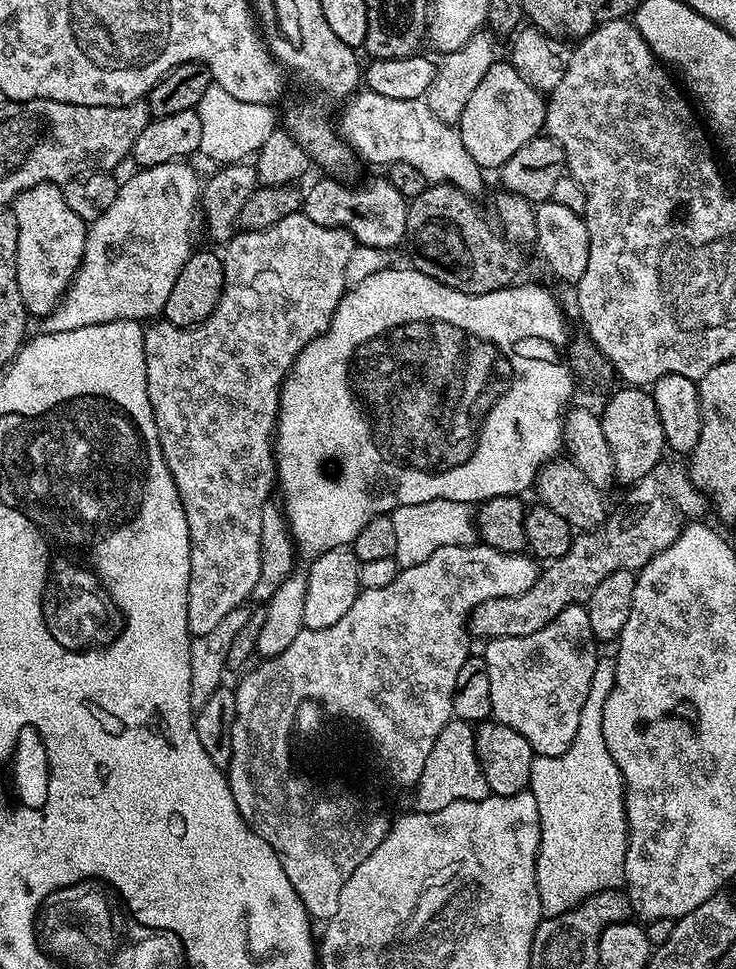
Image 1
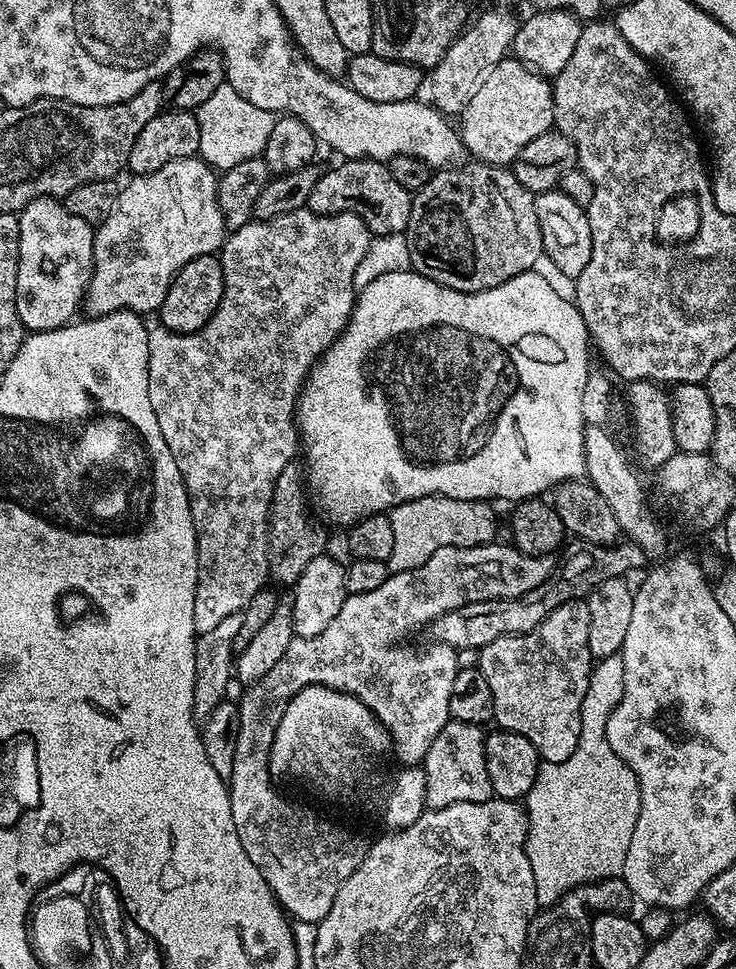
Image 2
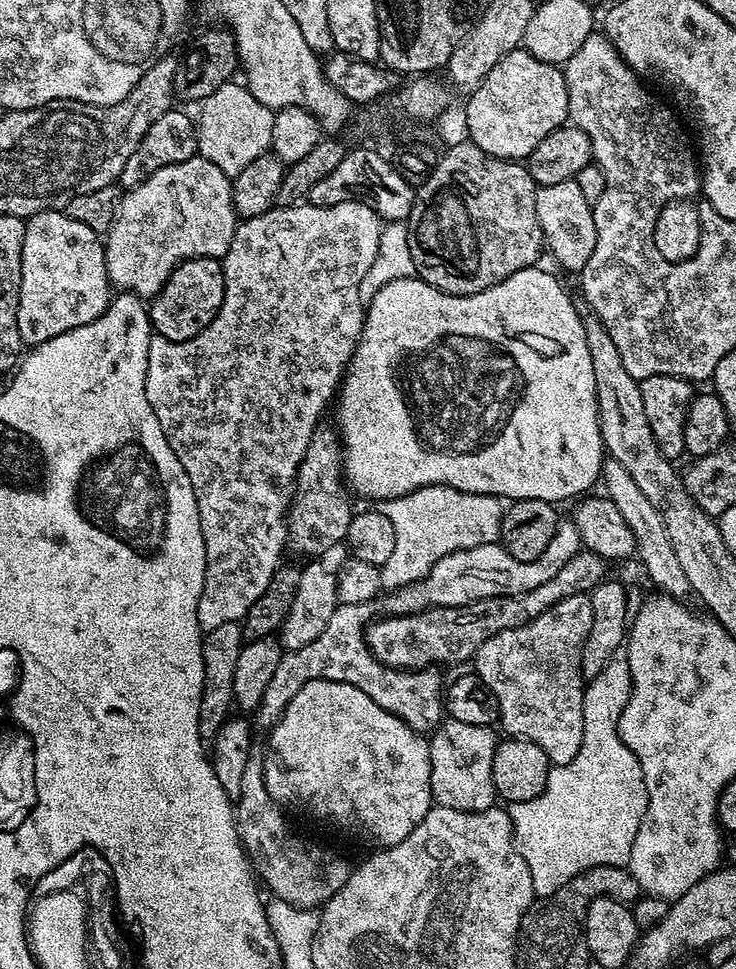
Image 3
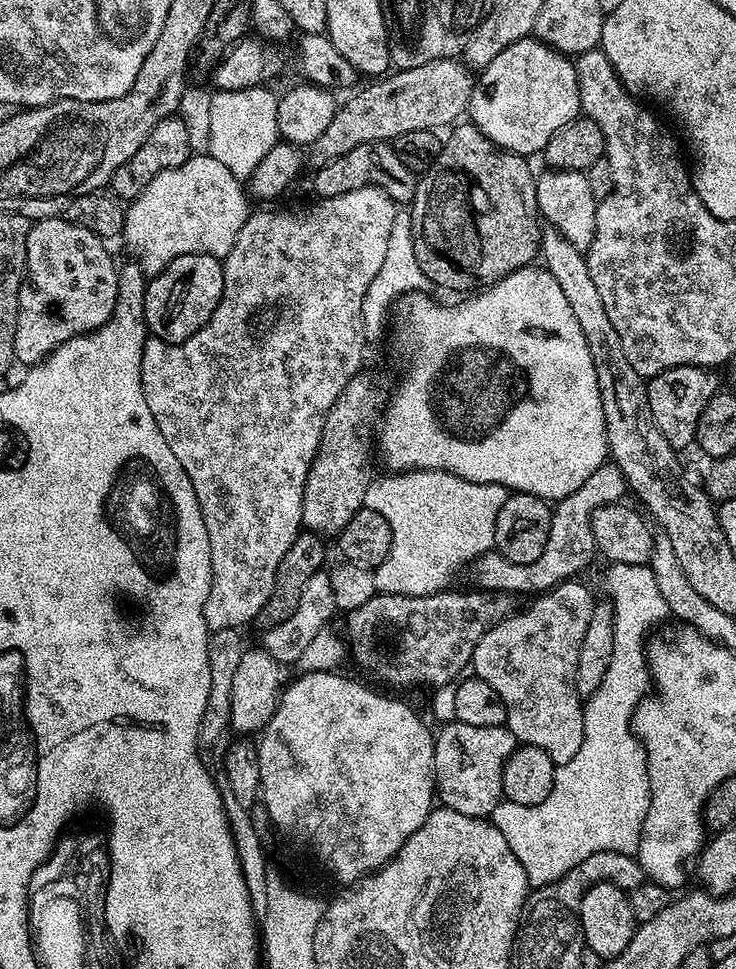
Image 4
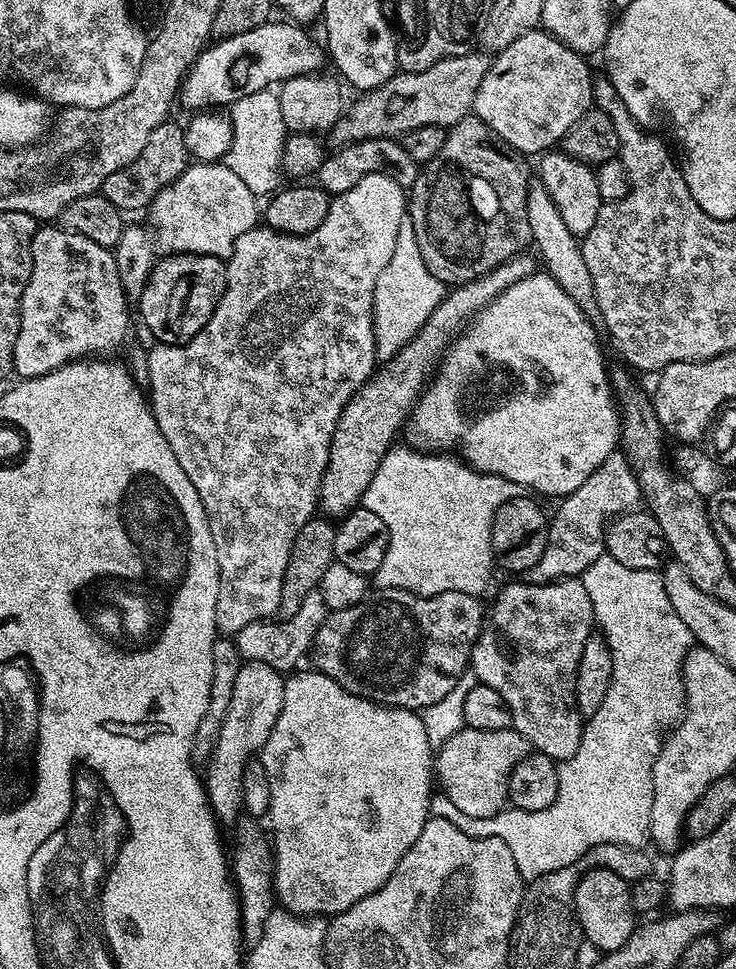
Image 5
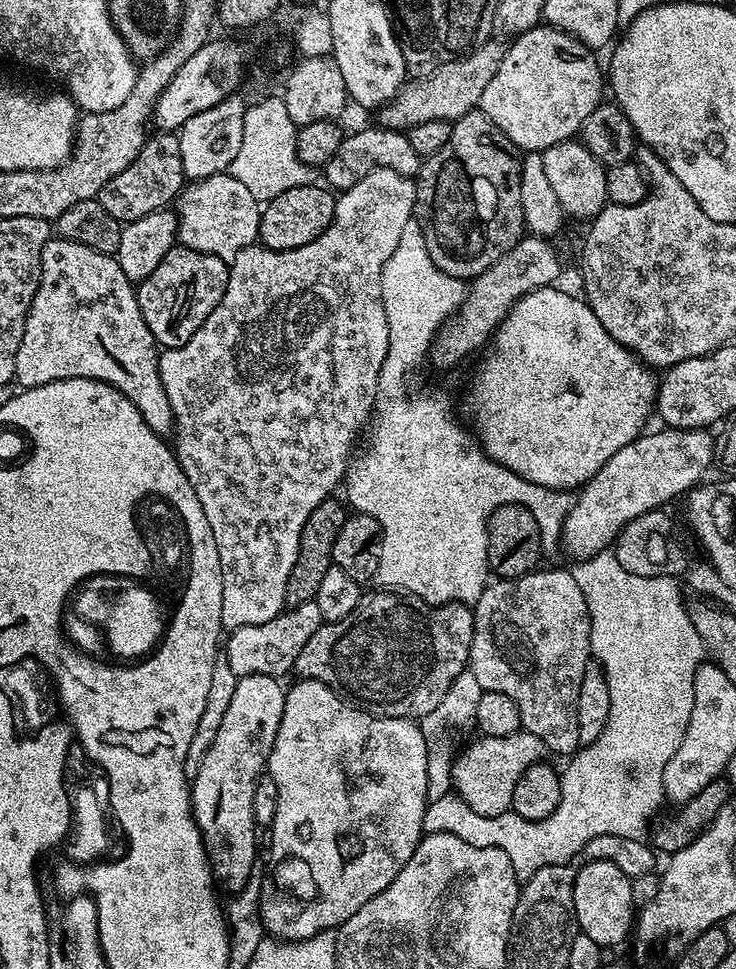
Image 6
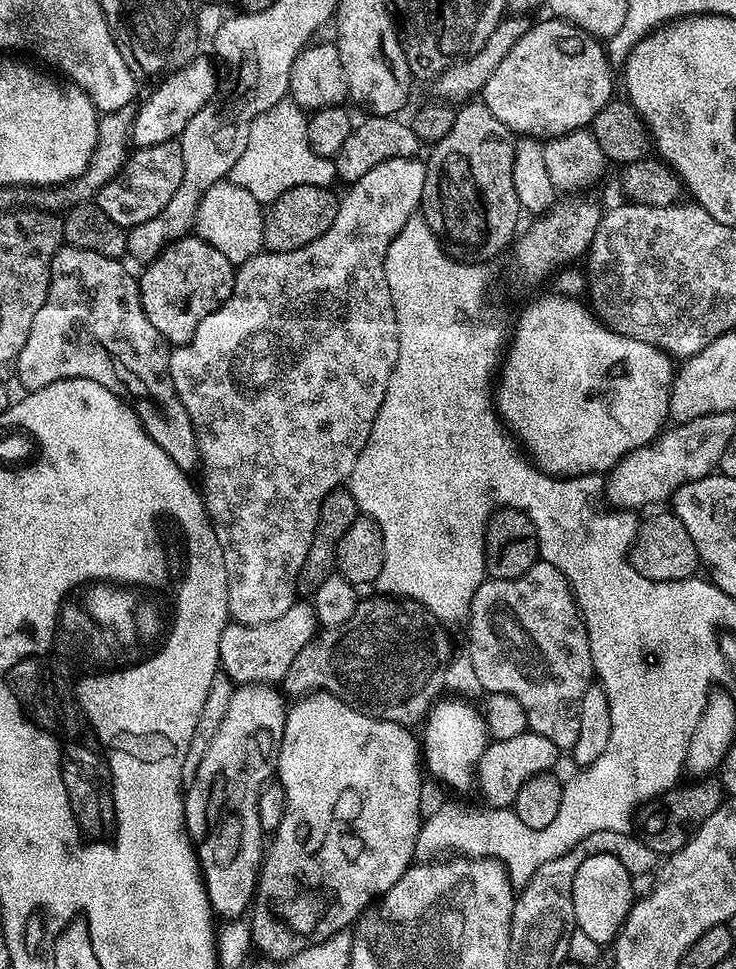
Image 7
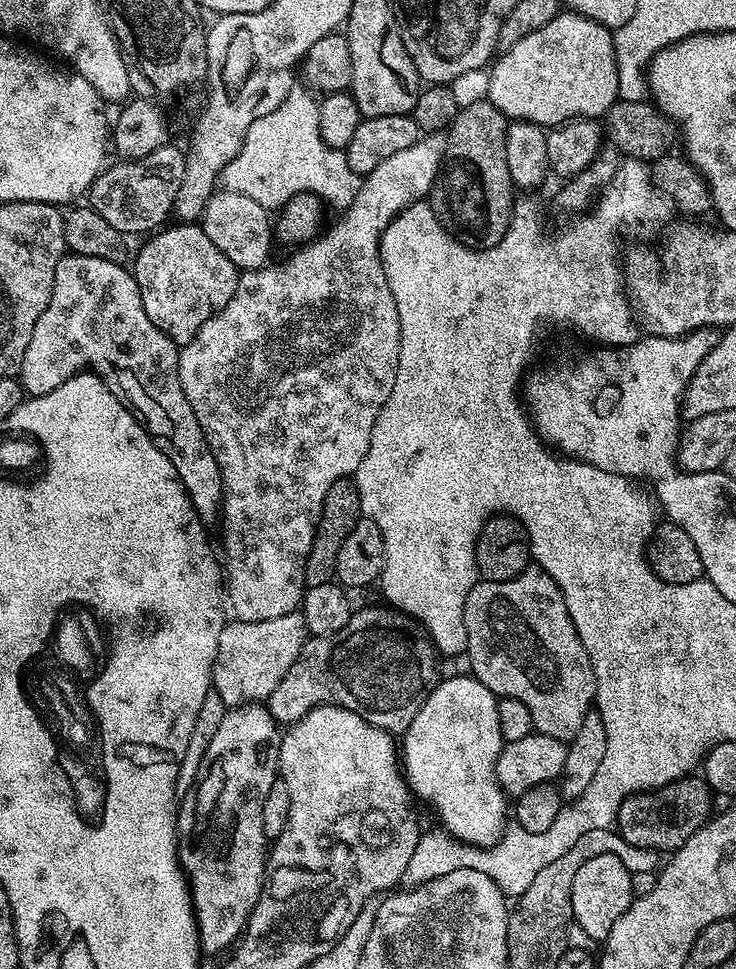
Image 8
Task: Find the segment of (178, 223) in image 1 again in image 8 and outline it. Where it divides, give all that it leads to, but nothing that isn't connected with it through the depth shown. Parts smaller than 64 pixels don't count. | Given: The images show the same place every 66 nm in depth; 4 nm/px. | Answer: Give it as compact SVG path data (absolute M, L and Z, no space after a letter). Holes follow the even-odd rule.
M217 190L213 192L208 204L204 207L202 227L206 238L234 262L238 270L250 268L262 268L269 263L268 255L272 252L274 245L274 224L270 219L269 209L258 206L254 198L246 198L246 194Z

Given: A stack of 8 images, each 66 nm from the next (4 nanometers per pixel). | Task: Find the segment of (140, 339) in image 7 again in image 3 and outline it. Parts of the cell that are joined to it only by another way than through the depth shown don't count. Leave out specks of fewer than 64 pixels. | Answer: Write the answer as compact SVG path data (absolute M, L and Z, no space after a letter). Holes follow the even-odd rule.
M49 210L27 217L22 238L22 282L18 302L18 334L21 345L35 346L94 322L109 308L114 289L108 283L104 240L90 226L74 222L63 211Z

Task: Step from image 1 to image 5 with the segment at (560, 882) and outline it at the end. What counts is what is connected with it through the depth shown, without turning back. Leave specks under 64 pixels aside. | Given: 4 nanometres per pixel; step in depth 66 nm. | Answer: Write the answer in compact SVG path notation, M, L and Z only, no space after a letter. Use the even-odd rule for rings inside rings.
M605 554L584 572L582 579L586 594L590 594L595 627L608 643L610 658L620 660L620 676L610 678L610 690L606 690L602 706L587 717L578 750L574 750L572 757L559 765L558 798L554 798L546 810L531 812L508 806L492 818L469 820L462 810L458 810L458 806L454 806L454 802L450 802L450 798L442 794L432 797L432 816L454 822L458 830L471 836L496 836L506 842L506 846L510 846L510 854L514 854L514 866L518 866L518 874L526 882L554 870L562 870L562 866L570 866L570 862L578 862L586 850L599 844L644 848L649 843L650 806L654 802L654 762L660 756L666 733L680 723L686 707L684 660L694 641L682 618L674 614L670 598L666 598L666 586L660 572L627 568L613 556Z

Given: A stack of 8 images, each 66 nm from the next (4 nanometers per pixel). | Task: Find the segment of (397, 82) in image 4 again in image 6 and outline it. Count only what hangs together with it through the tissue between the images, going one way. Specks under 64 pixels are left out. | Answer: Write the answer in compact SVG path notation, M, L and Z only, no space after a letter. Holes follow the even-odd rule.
M488 38L477 43L472 51L440 64L438 70L425 76L409 79L396 91L396 97L393 100L380 105L379 127L407 130L418 126L418 122L434 122L435 120L454 122L462 114L473 111L479 105L482 90L486 90L490 78L498 74L498 66L502 66L505 51L505 45L499 39Z

